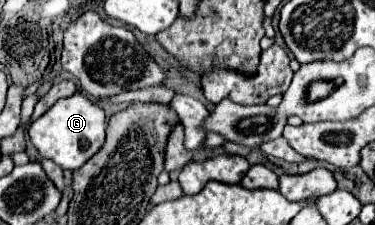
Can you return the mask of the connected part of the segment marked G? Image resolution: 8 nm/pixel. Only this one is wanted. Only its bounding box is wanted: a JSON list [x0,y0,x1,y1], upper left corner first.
[28,93,106,171]

